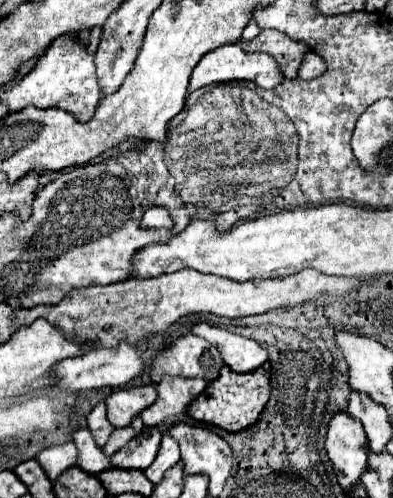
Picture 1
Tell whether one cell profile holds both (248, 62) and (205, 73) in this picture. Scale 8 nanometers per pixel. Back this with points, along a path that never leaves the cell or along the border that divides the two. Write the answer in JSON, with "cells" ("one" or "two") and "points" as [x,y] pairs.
{"cells":"one","points":[[247,65]]}

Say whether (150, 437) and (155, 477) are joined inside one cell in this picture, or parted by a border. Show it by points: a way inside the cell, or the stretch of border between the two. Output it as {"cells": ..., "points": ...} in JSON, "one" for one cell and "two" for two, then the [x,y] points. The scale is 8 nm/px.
{"cells":"two","points":[[144,472],[145,470],[148,470],[148,467],[152,466],[154,459],[156,459],[156,455],[158,455],[158,451],[160,450],[163,435]]}

